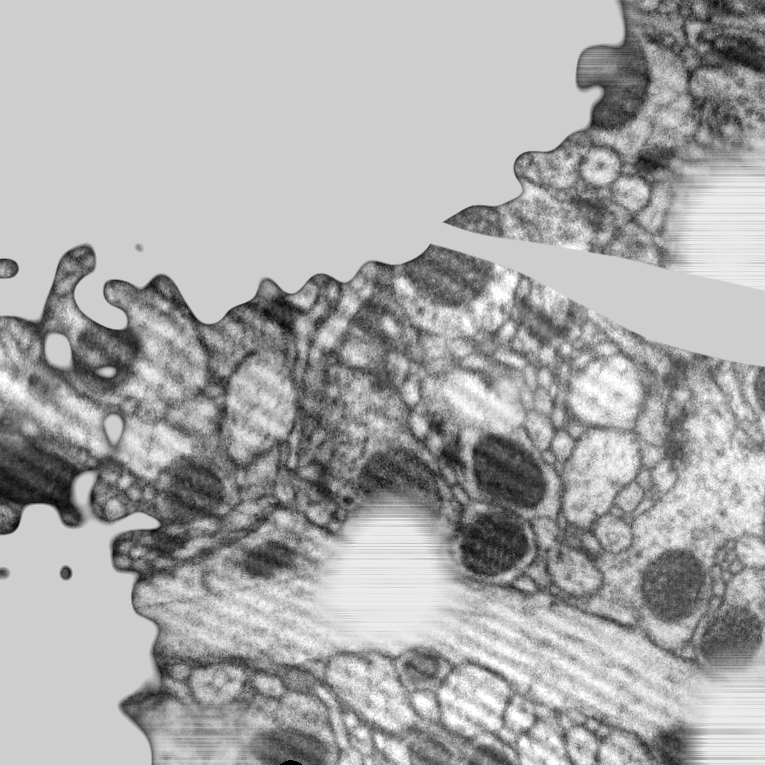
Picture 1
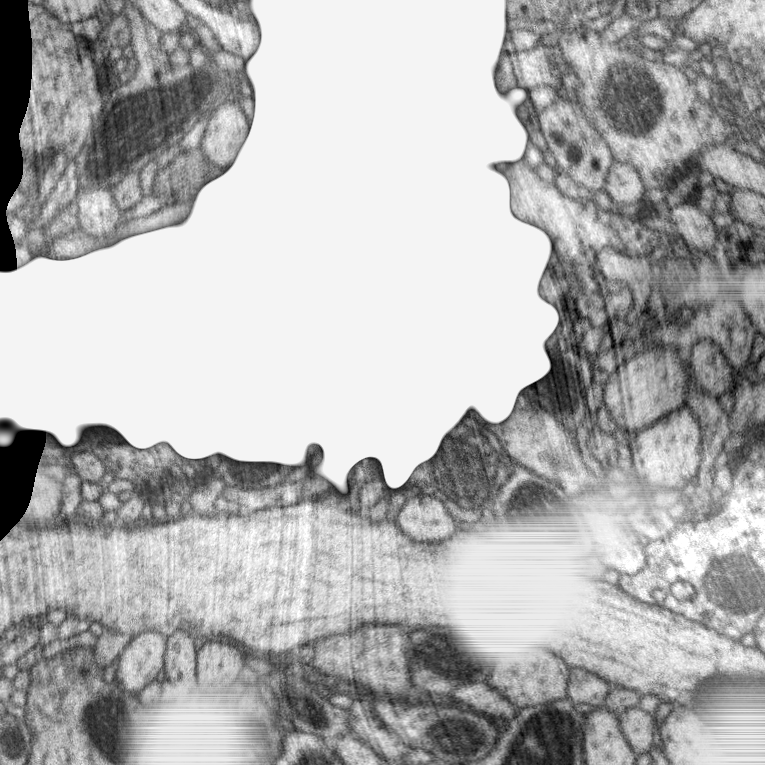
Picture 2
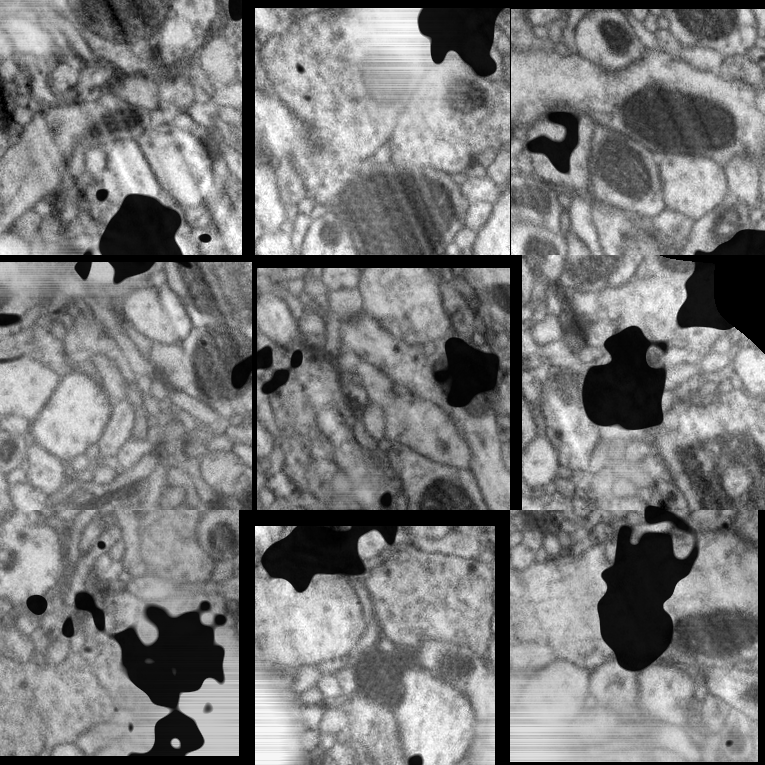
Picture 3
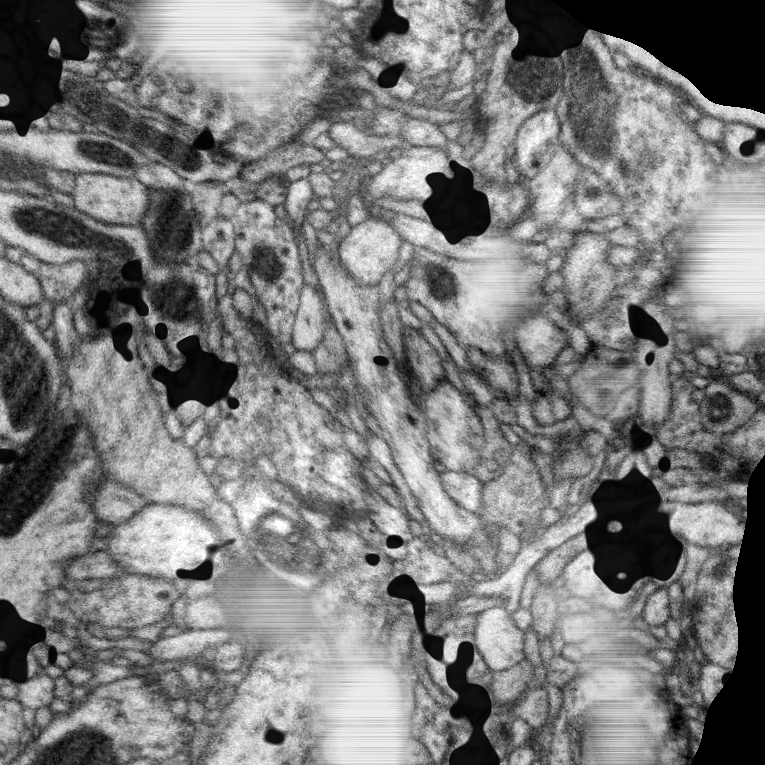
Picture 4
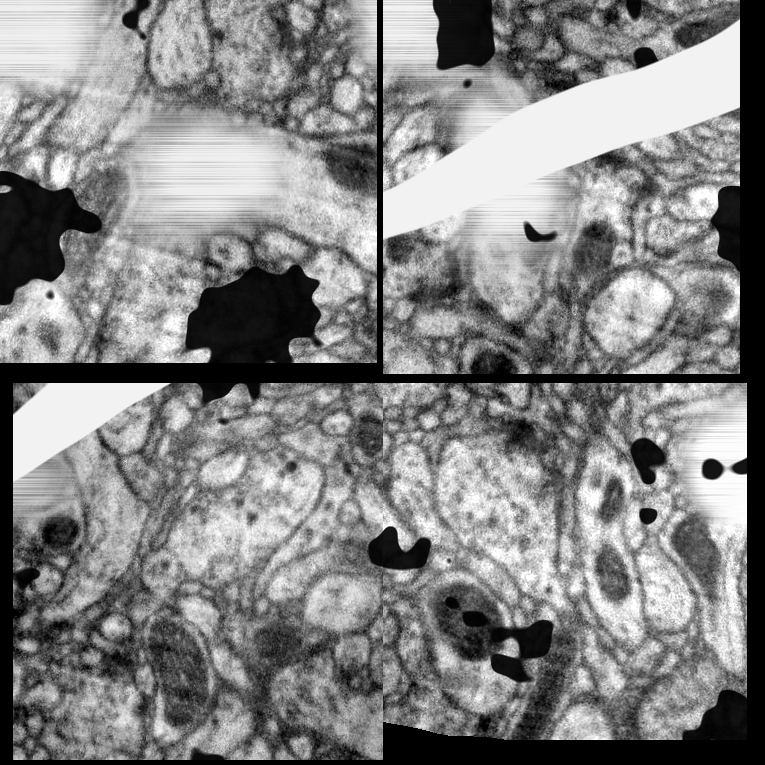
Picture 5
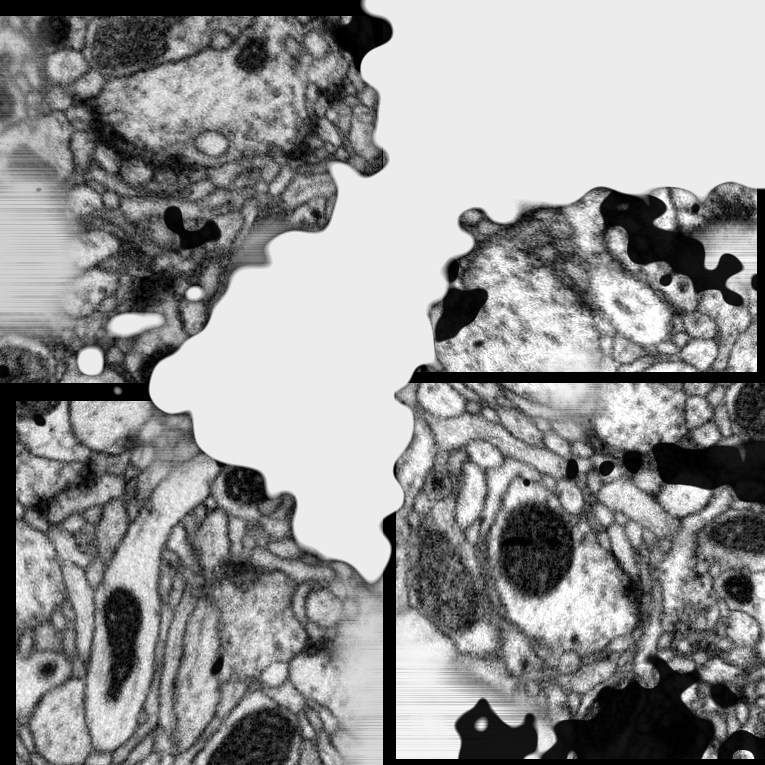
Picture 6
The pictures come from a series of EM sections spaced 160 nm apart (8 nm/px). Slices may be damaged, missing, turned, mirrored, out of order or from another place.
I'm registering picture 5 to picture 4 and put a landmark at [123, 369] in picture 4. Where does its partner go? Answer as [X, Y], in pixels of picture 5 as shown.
[53, 128]

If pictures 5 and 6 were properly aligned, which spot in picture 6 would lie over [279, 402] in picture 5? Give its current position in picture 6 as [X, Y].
[545, 439]

